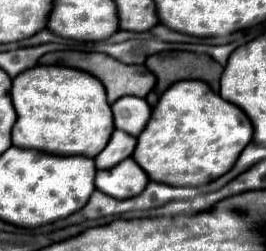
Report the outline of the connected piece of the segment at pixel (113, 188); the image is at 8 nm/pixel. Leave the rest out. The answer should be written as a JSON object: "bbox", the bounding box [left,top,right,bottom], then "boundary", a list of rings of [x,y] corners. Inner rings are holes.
{"bbox":[95,158,147,200],"boundary":[[[133,158],[123,160],[123,164],[117,164],[111,170],[97,172],[95,176],[95,188],[117,200],[139,196],[139,192],[143,192],[147,184],[147,174],[135,164]]]}

